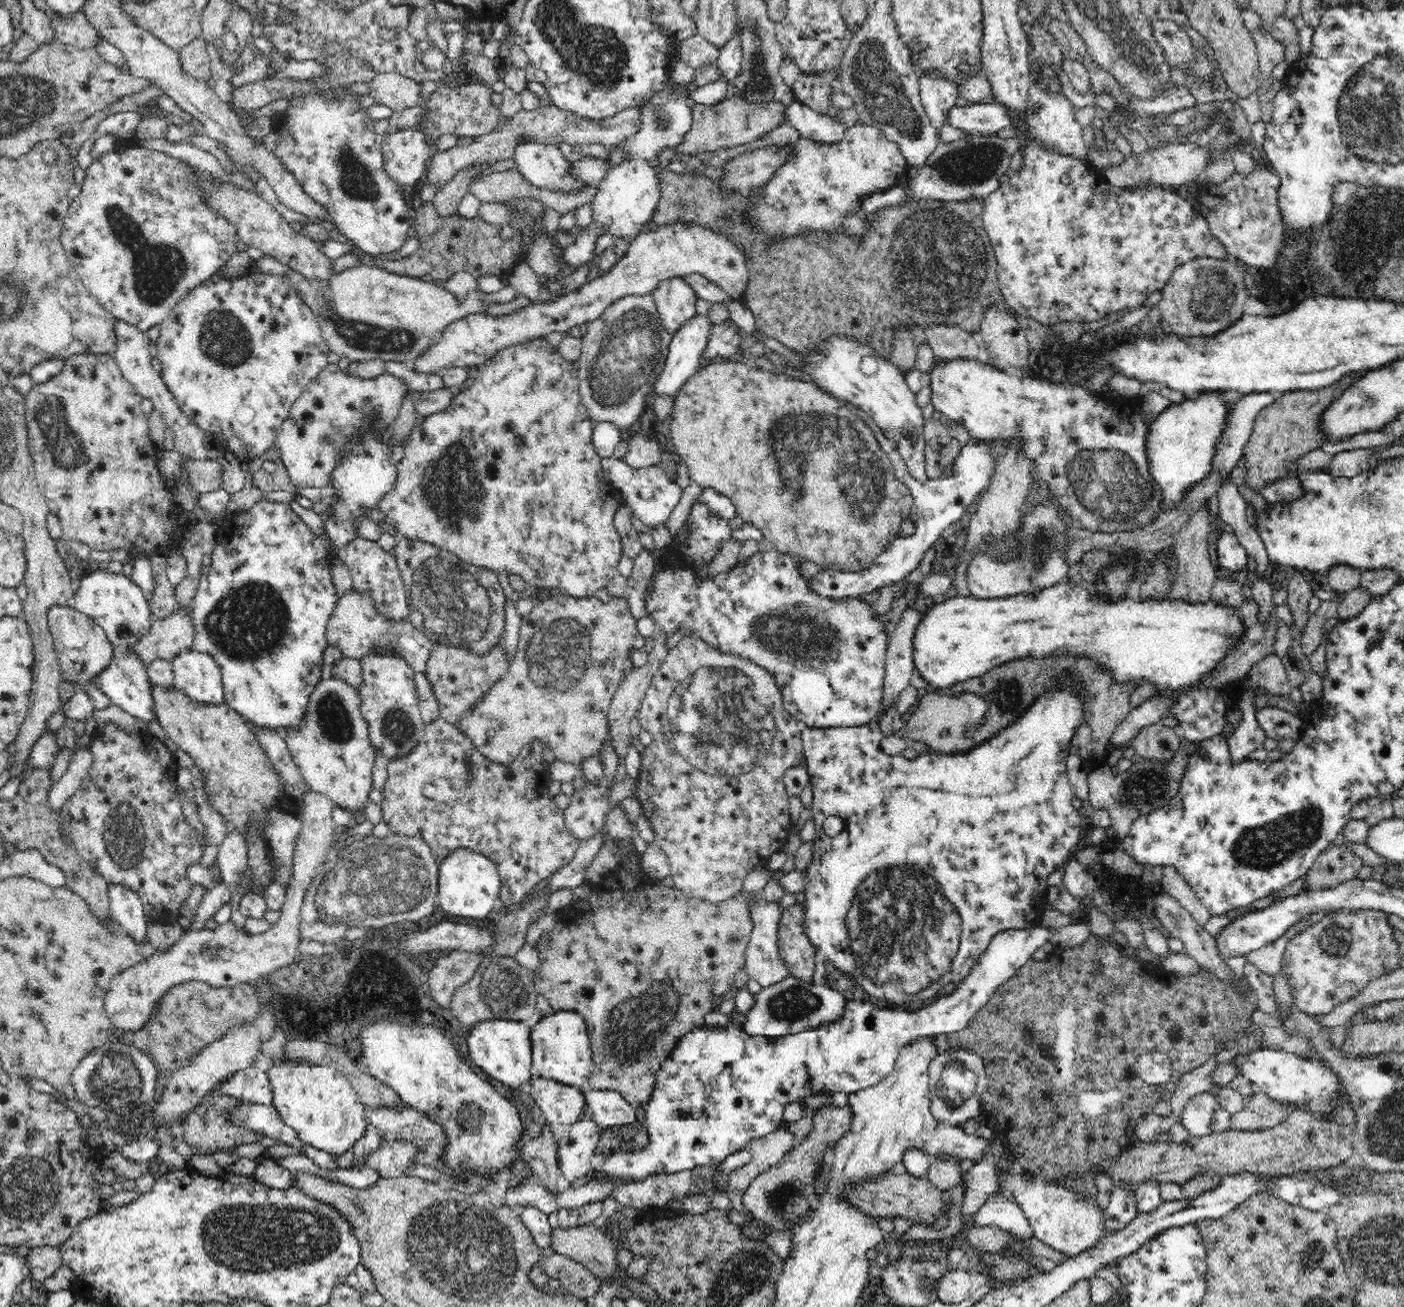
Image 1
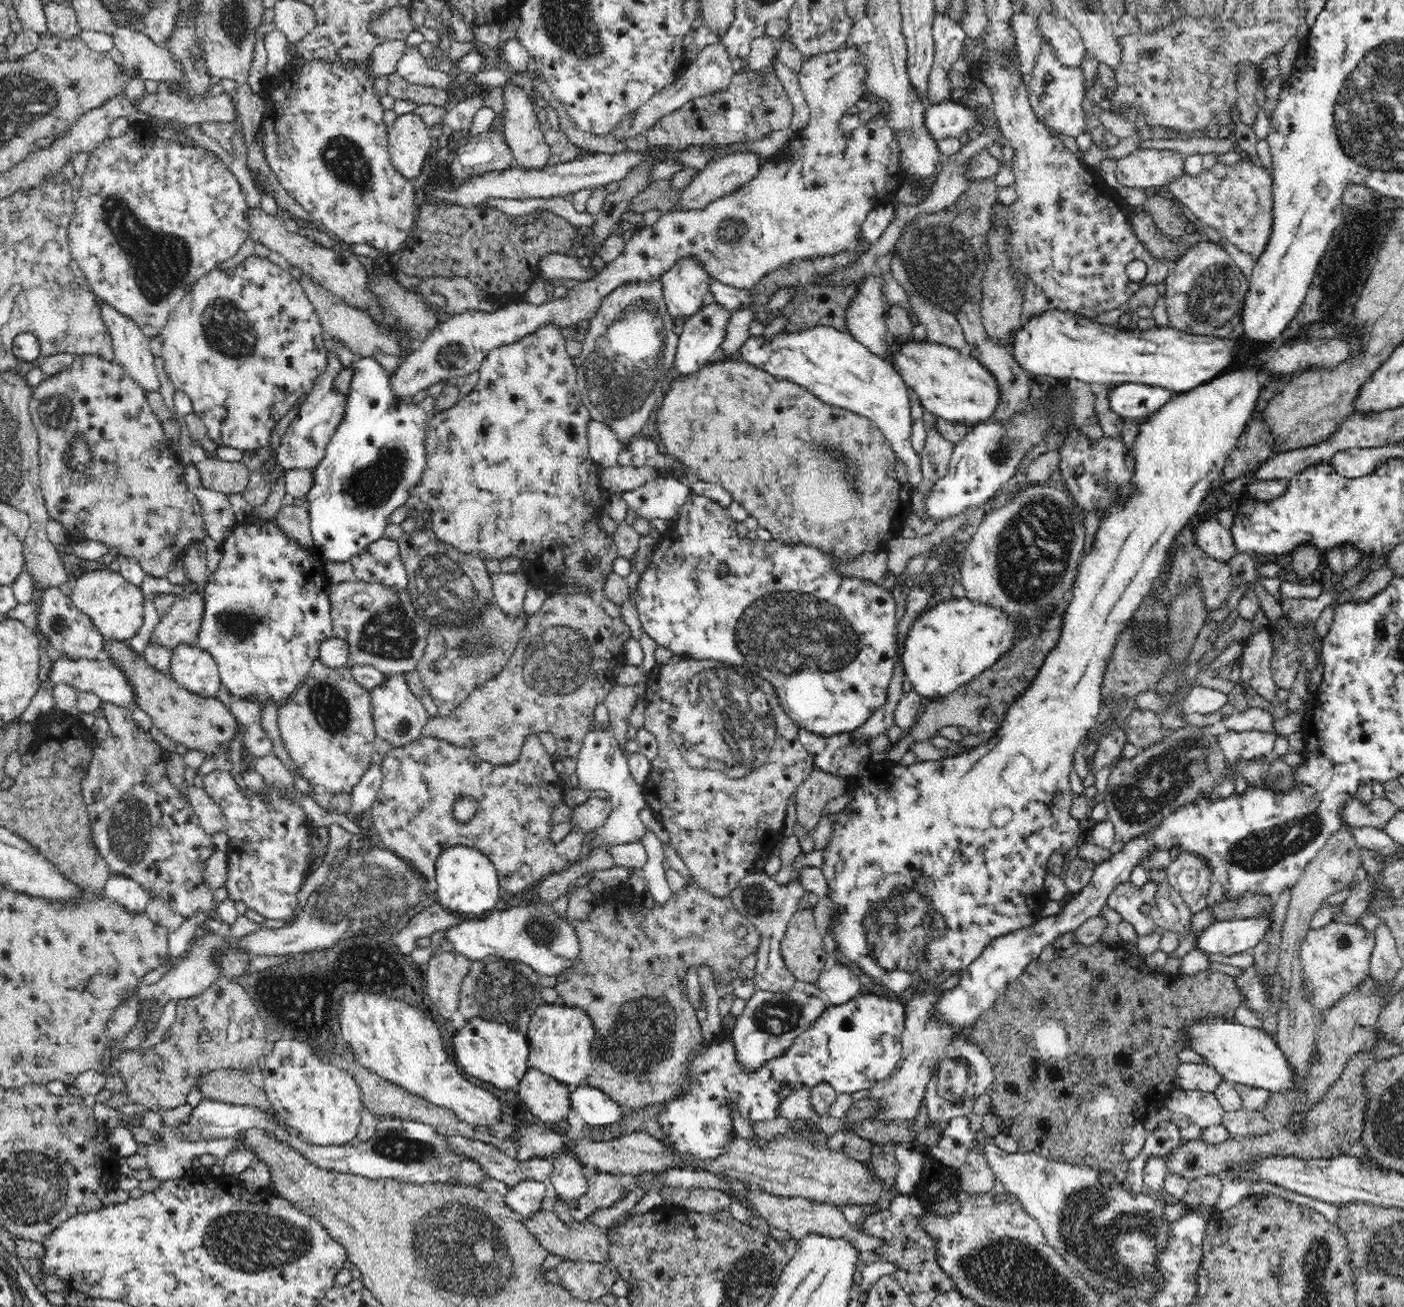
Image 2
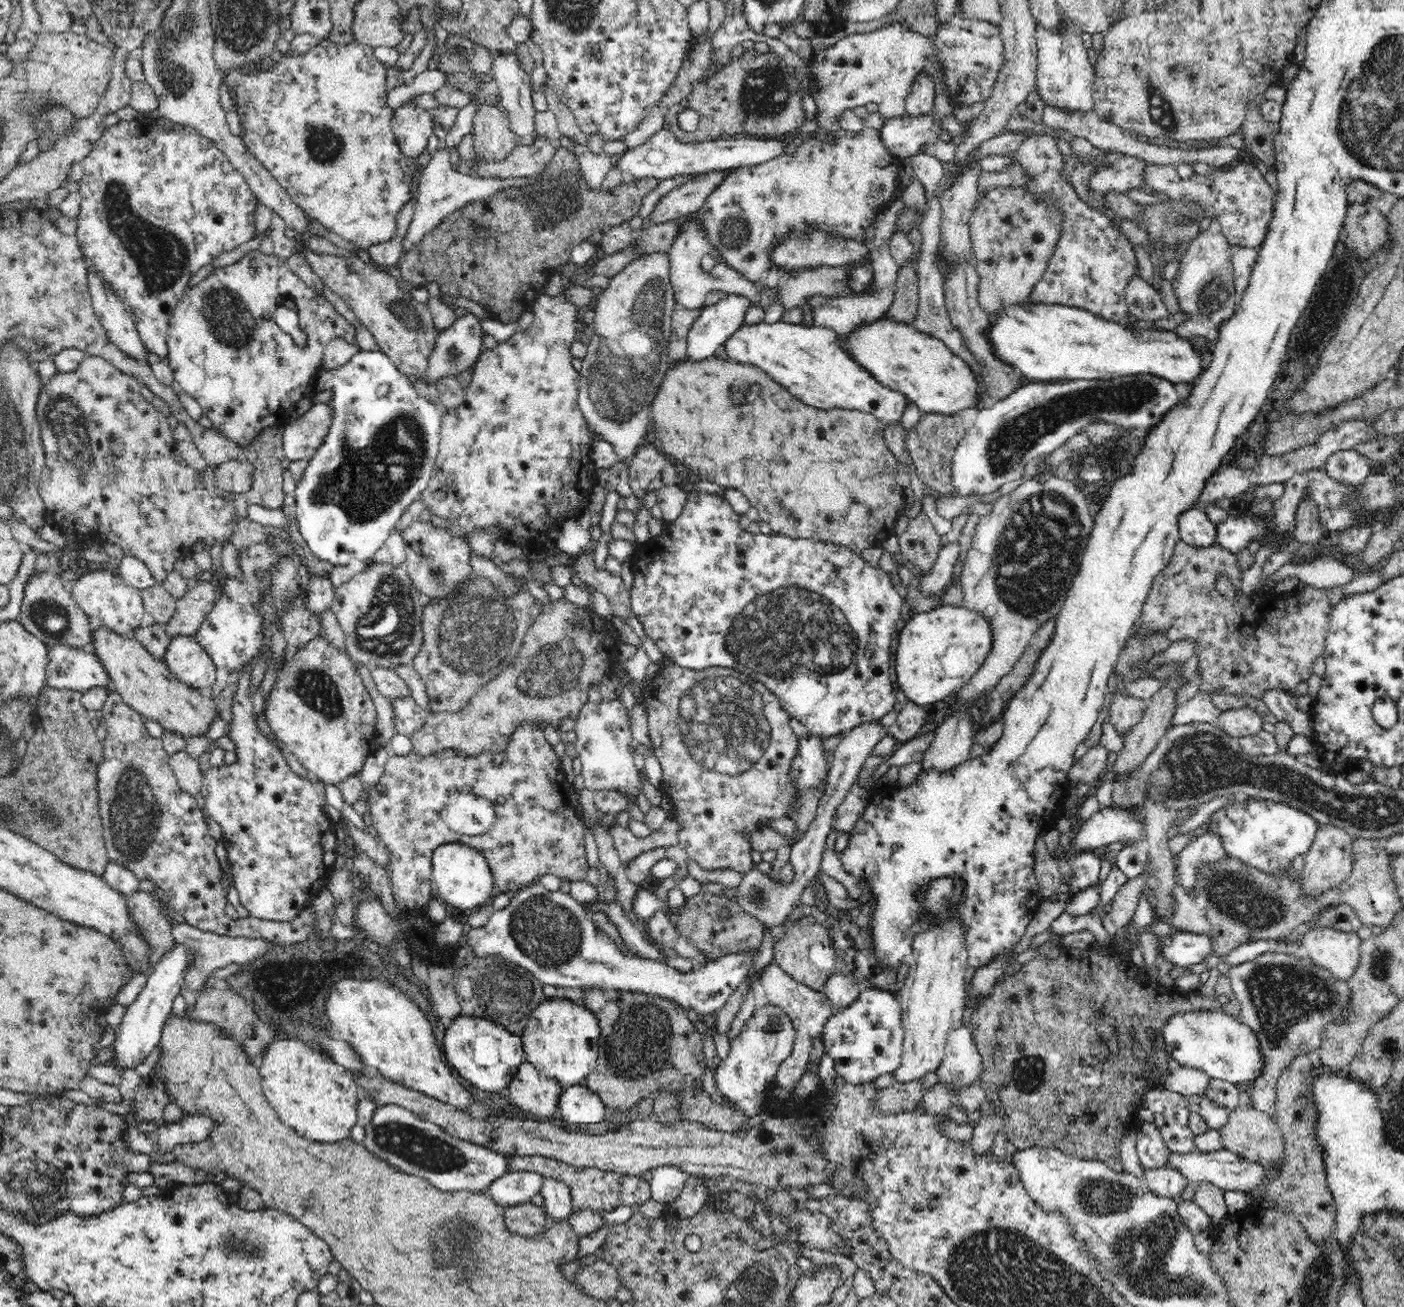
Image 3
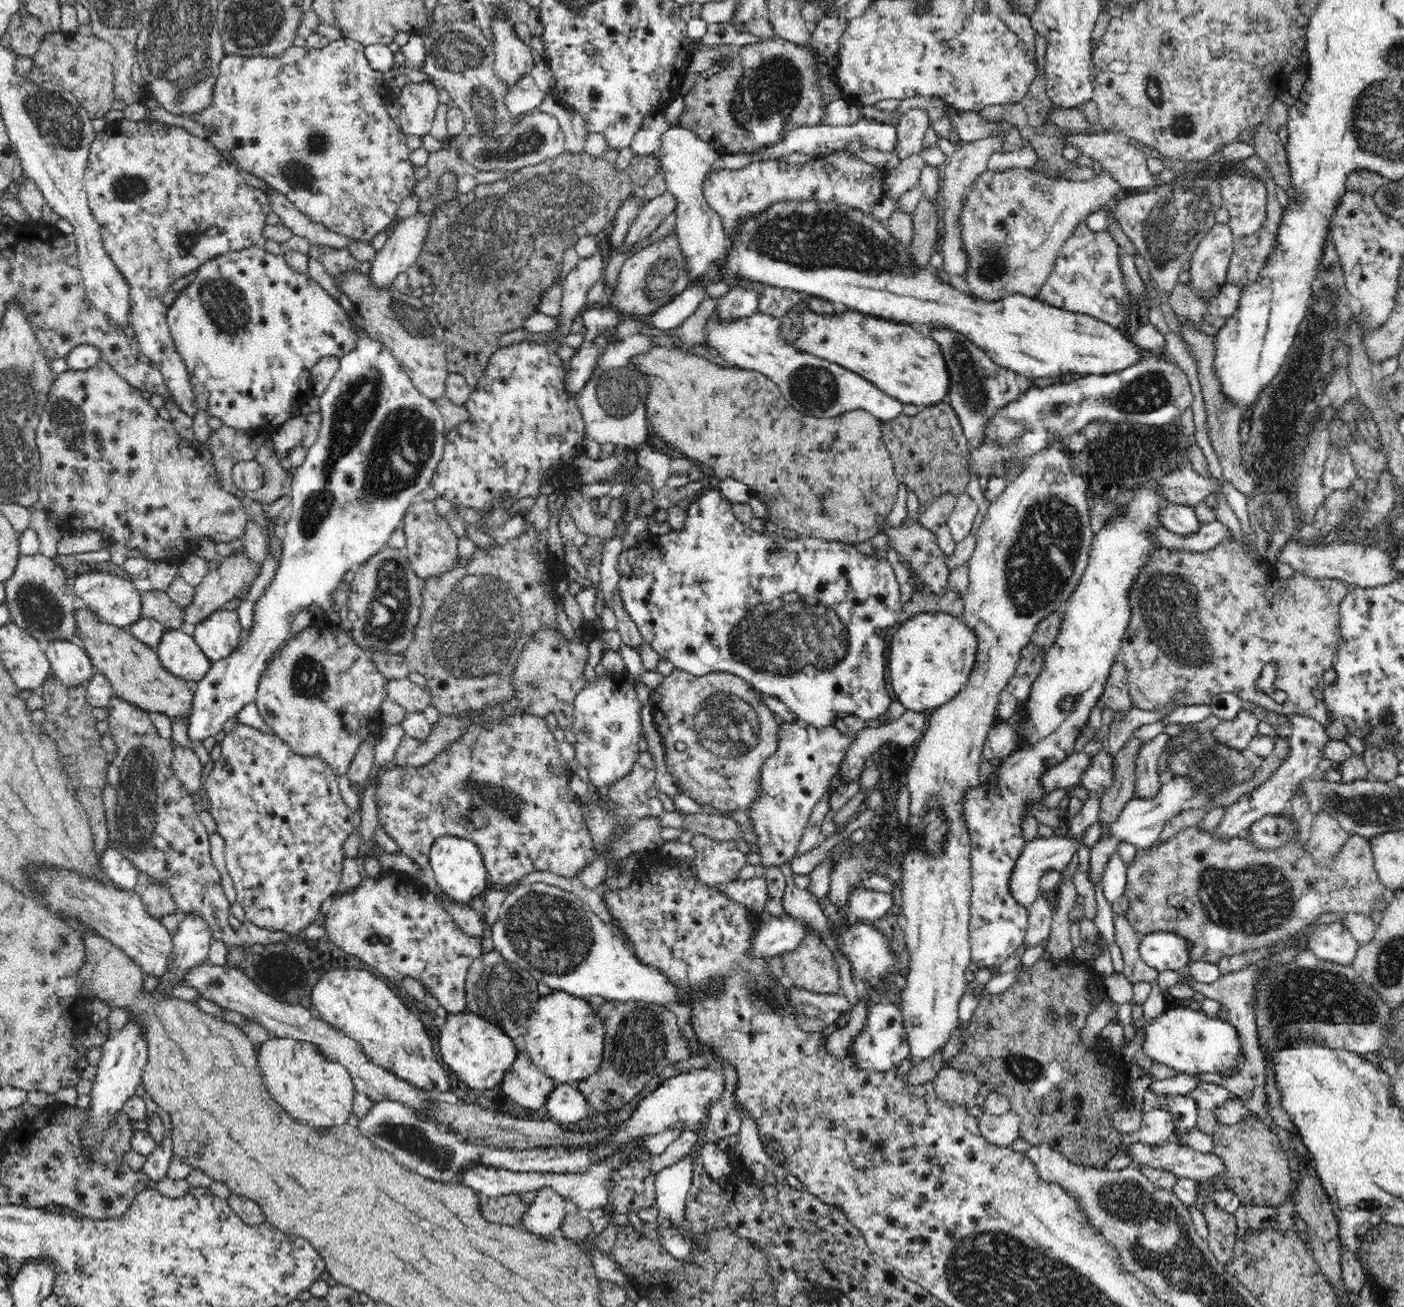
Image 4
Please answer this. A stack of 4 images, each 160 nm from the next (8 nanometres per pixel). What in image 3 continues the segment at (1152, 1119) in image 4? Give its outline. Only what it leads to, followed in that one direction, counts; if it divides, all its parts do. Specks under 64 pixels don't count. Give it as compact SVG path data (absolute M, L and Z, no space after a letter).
M1141 1123L1136 1129L1136 1150L1143 1167L1155 1169L1168 1164L1171 1150L1166 1147L1156 1123Z

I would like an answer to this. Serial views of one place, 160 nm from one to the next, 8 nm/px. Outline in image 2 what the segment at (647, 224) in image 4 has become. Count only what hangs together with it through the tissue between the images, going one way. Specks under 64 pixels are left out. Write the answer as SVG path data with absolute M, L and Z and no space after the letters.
M741 152L733 154L722 154L708 162L704 169L694 177L693 181L685 187L681 194L681 206L686 211L690 209L700 210L711 205L715 200L731 195L733 192L748 186L752 180L756 180L762 172L762 165L767 161L766 158L758 153Z

